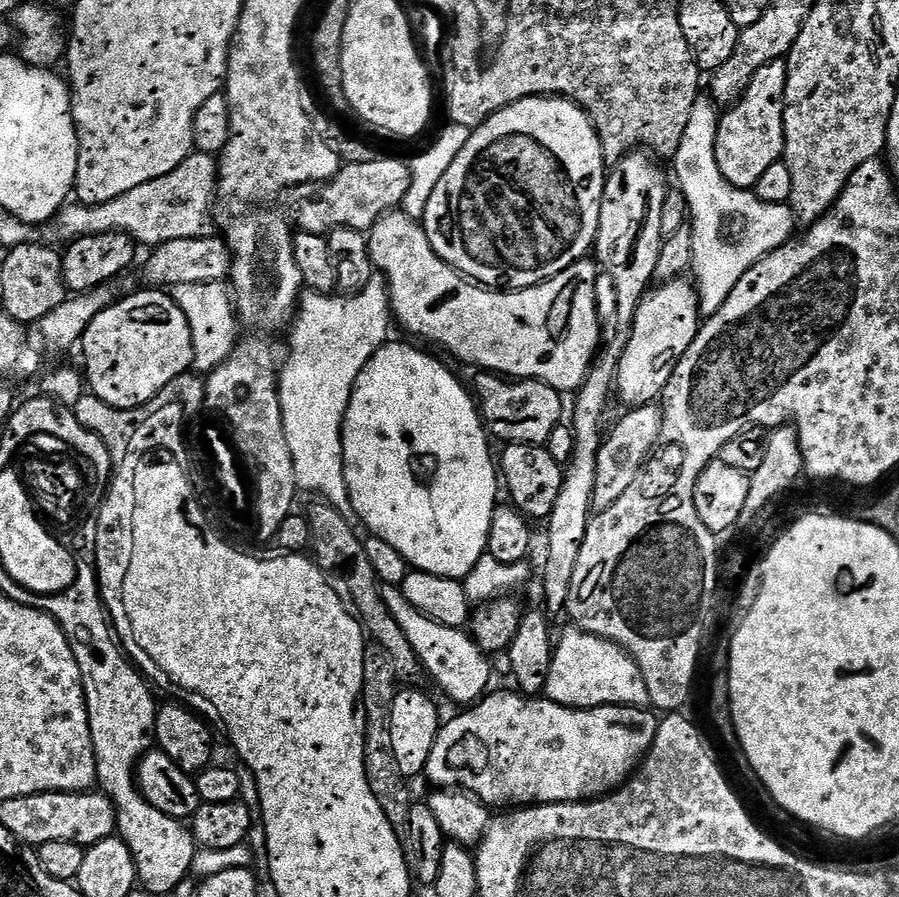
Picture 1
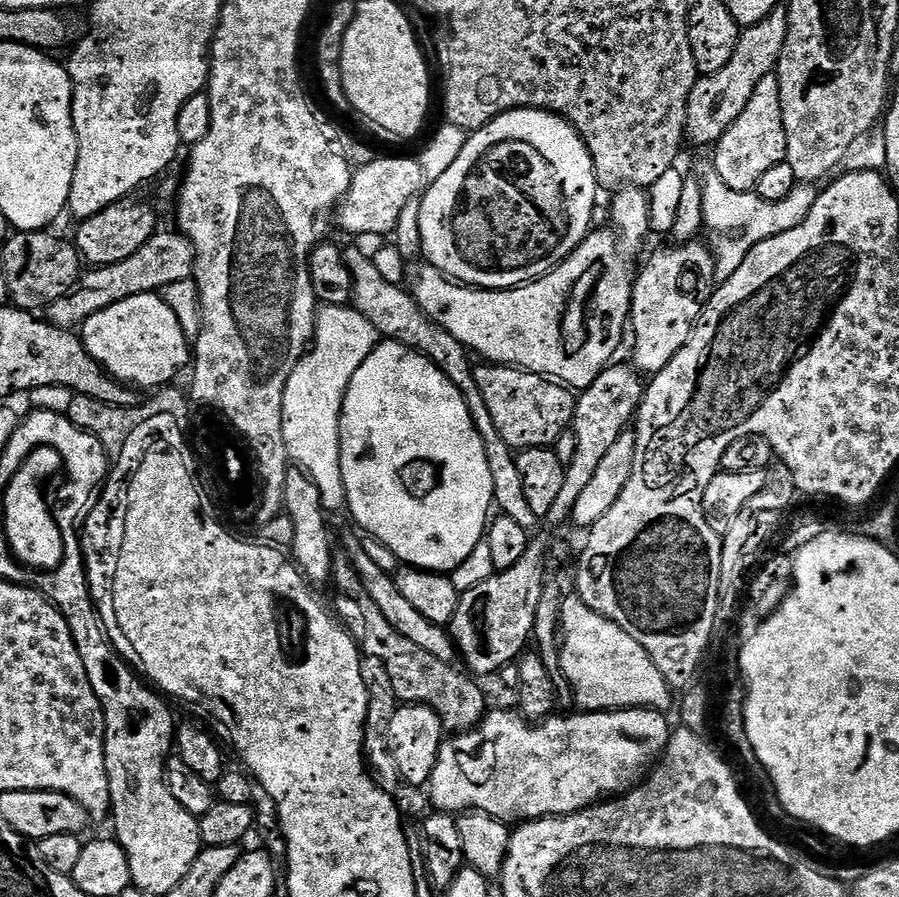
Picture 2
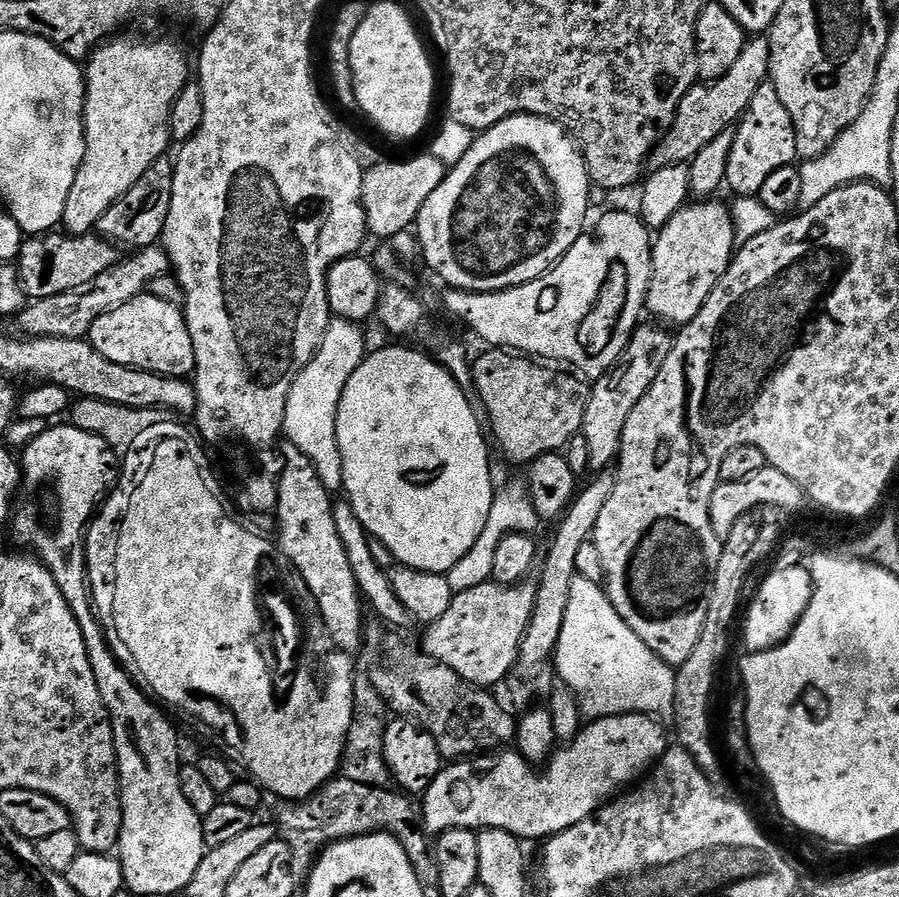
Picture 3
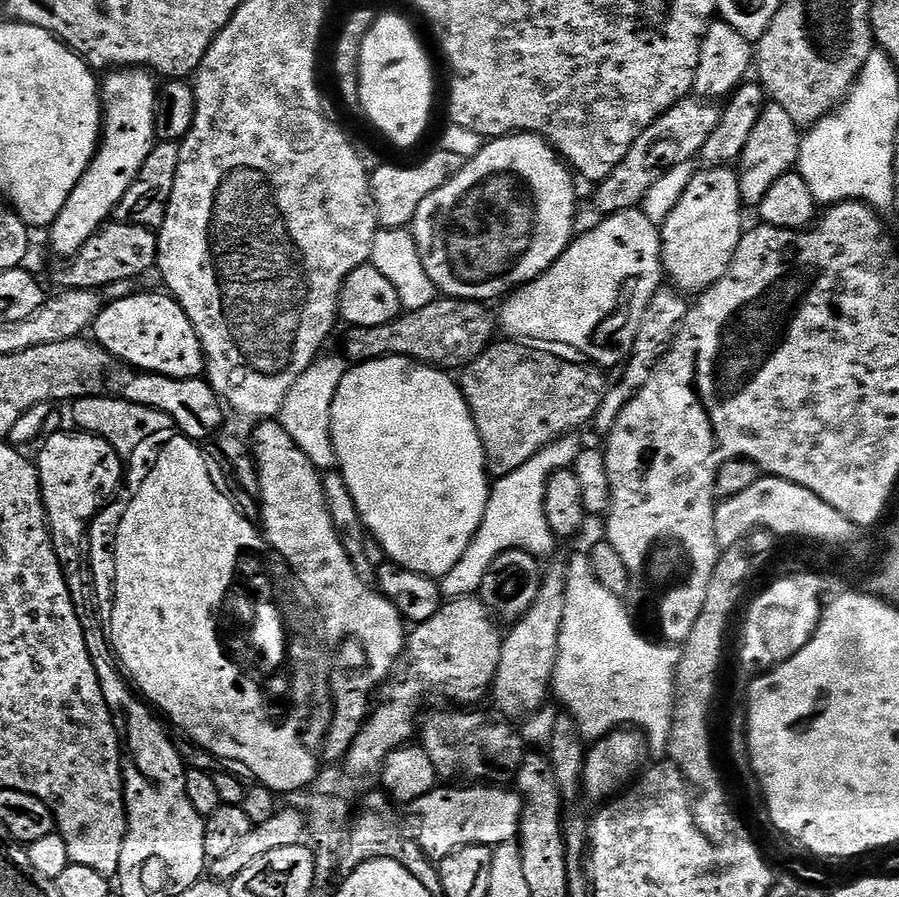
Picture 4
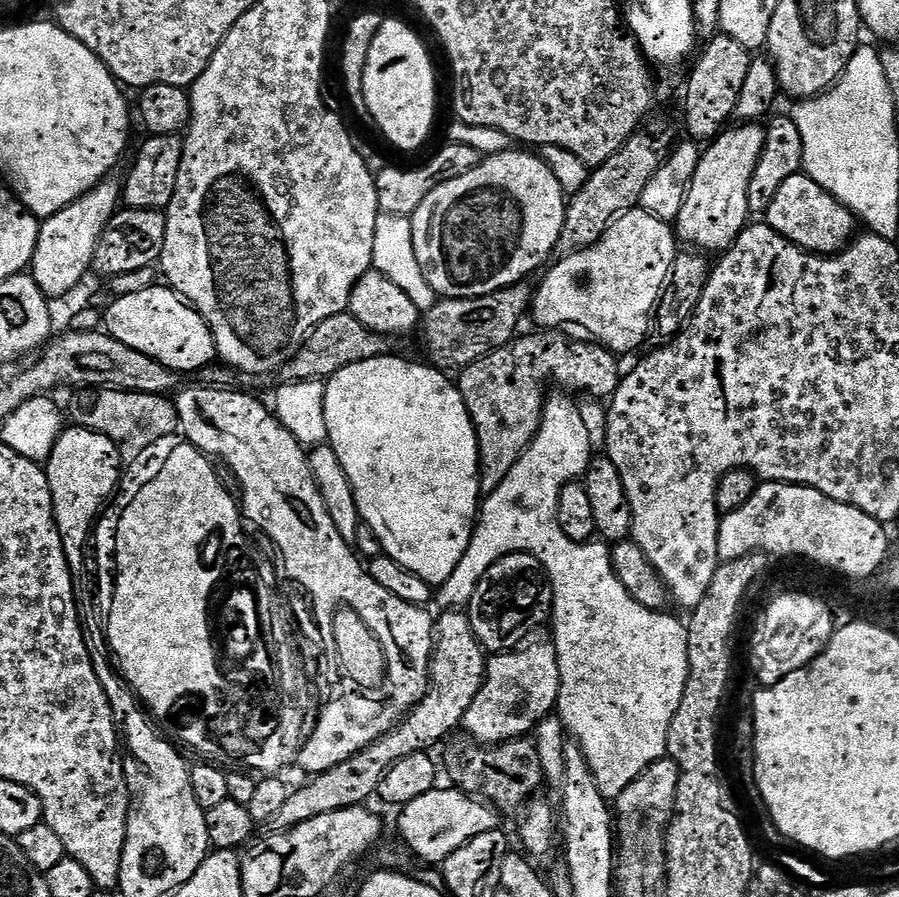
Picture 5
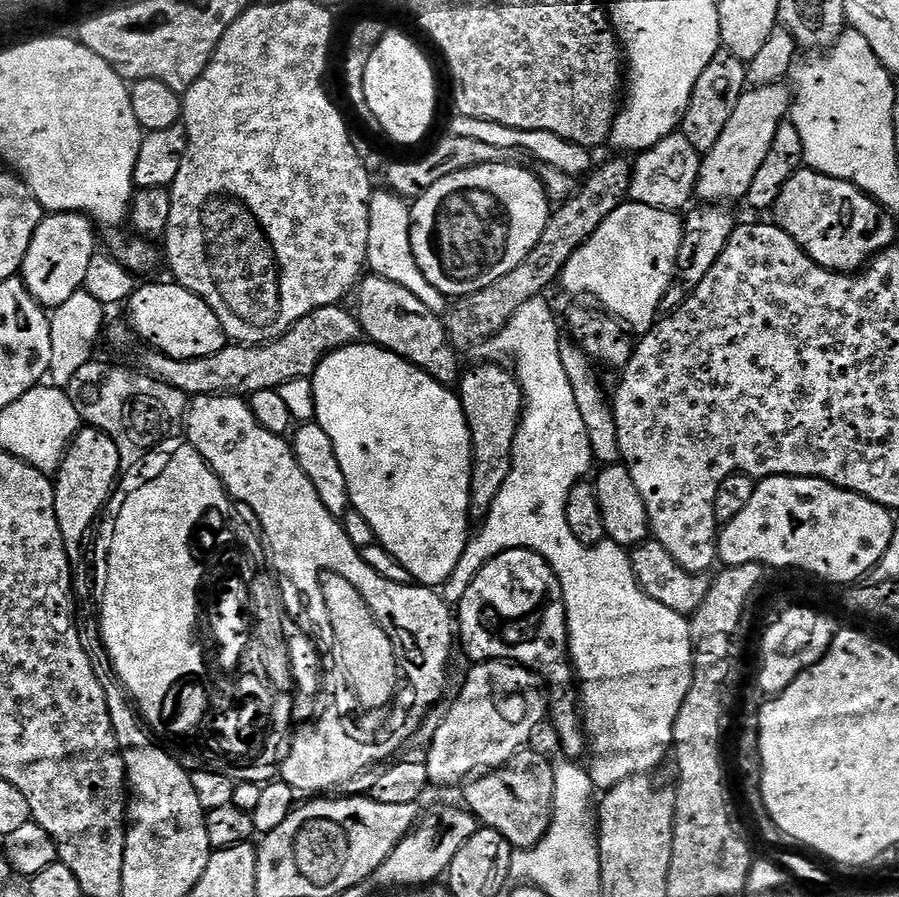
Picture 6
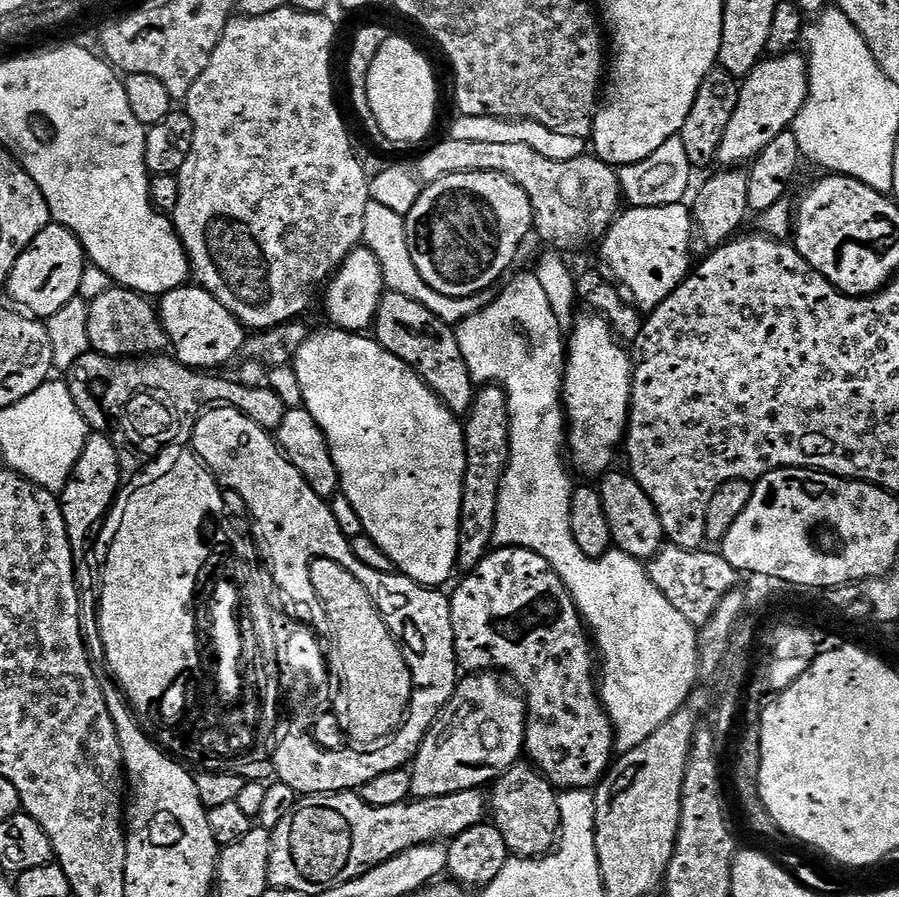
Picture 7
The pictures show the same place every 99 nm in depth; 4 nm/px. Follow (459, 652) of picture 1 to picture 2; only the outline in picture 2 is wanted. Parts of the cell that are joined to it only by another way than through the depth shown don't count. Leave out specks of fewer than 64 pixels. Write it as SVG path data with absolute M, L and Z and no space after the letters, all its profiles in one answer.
M359 535L346 537L344 548L343 551L348 560L356 567L362 578L362 586L366 590L366 594L370 594L370 598L374 598L374 603L377 604L378 610L382 610L386 622L390 622L390 626L394 626L394 630L398 630L398 634L410 638L410 642L414 642L414 646L422 646L422 650L426 650L426 654L434 654L434 658L439 660L455 661L458 653L452 642L449 629L445 625L435 624L422 618L422 614L418 614L418 610L414 610L414 605L406 598L402 598L402 593L398 590L393 573L380 569L371 560L370 554L366 554L361 537Z

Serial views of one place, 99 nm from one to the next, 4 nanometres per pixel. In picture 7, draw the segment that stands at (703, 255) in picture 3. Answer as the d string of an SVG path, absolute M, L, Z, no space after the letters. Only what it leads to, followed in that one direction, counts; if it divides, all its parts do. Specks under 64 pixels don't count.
M789 50L769 55L743 77L734 118L730 118L730 126L726 126L726 134L722 134L722 146L718 146L716 159L721 165L747 165L766 150L773 138L791 129L808 97L808 62L797 52Z

